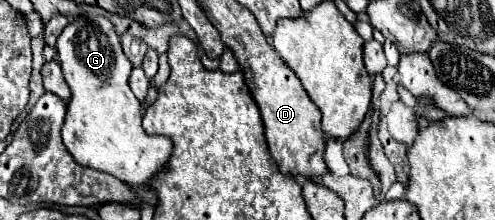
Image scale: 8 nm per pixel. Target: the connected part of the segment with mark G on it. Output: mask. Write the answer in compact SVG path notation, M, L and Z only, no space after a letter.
M79 16L79 18L75 18L75 20L61 32L61 36L59 36L59 40L57 40L57 56L59 56L61 68L63 68L63 76L65 76L67 84L69 84L69 88L71 88L71 100L69 100L69 104L67 104L67 116L65 116L65 122L63 122L63 128L61 128L61 138L63 138L65 148L67 148L69 154L73 156L73 160L77 160L77 164L81 164L81 166L85 166L85 168L93 168L93 170L99 170L99 172L107 172L107 174L115 176L117 180L127 182L129 186L135 186L135 188L137 188L137 186L145 186L145 188L149 188L151 180L153 180L159 172L165 172L167 162L169 162L169 156L171 156L171 152L173 152L173 144L171 144L171 140L165 138L165 136L149 136L149 134L141 128L141 102L135 98L135 94L133 94L131 88L129 88L129 74L131 74L133 66L129 64L127 56L125 56L123 50L121 50L121 42L119 42L119 36L117 36L117 32L115 32L113 24L111 24L107 18L103 18L103 16L93 16L93 18L91 18L91 16Z

